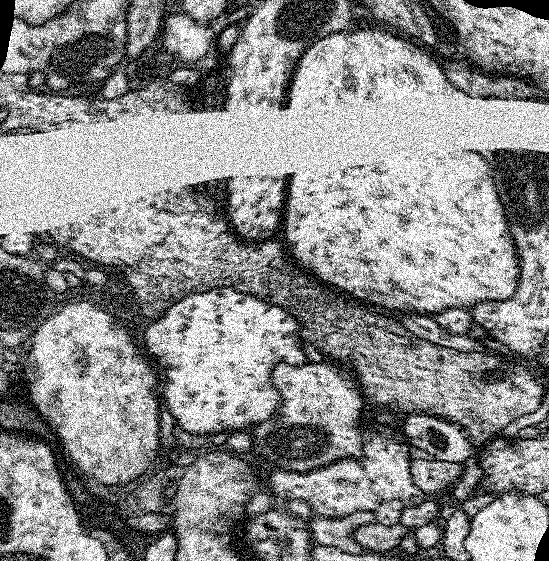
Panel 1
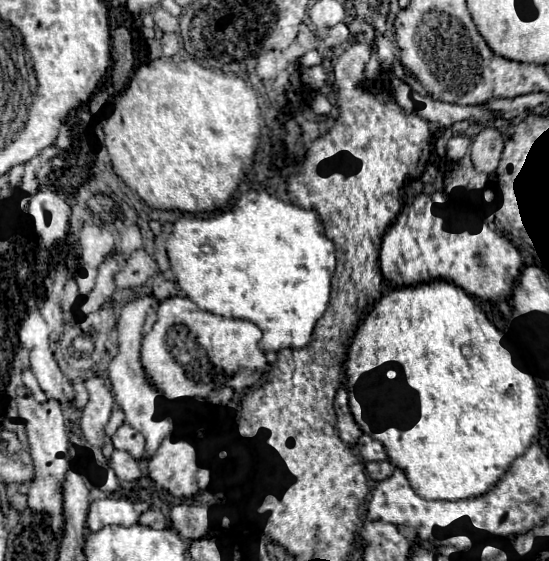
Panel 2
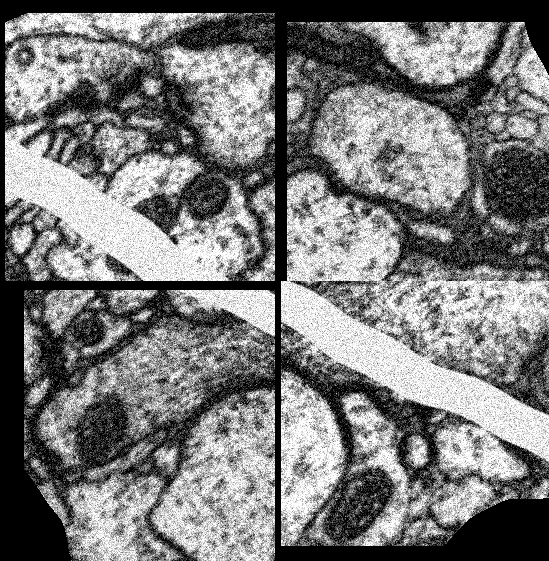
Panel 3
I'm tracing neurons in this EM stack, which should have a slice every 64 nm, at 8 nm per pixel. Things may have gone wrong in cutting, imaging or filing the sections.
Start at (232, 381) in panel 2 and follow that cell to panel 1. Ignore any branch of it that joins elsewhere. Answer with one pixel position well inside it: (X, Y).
(318, 424)

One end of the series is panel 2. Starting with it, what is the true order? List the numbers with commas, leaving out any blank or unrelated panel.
2, 1, 3

